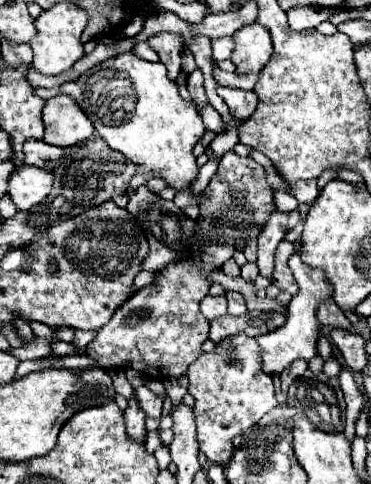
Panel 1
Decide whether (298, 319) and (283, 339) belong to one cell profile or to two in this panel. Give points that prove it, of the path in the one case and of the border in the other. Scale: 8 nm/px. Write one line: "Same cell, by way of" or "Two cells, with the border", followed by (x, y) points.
Same cell, by way of (293, 330)

